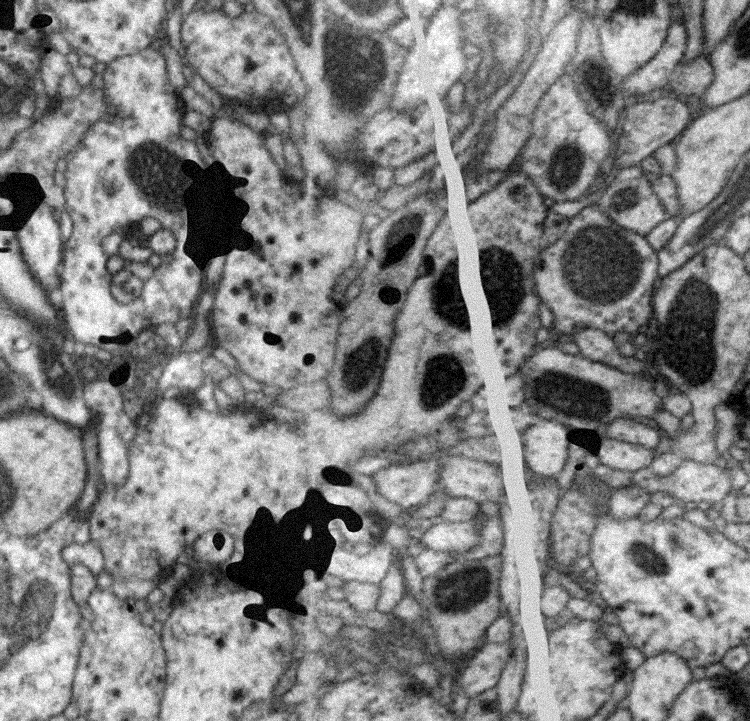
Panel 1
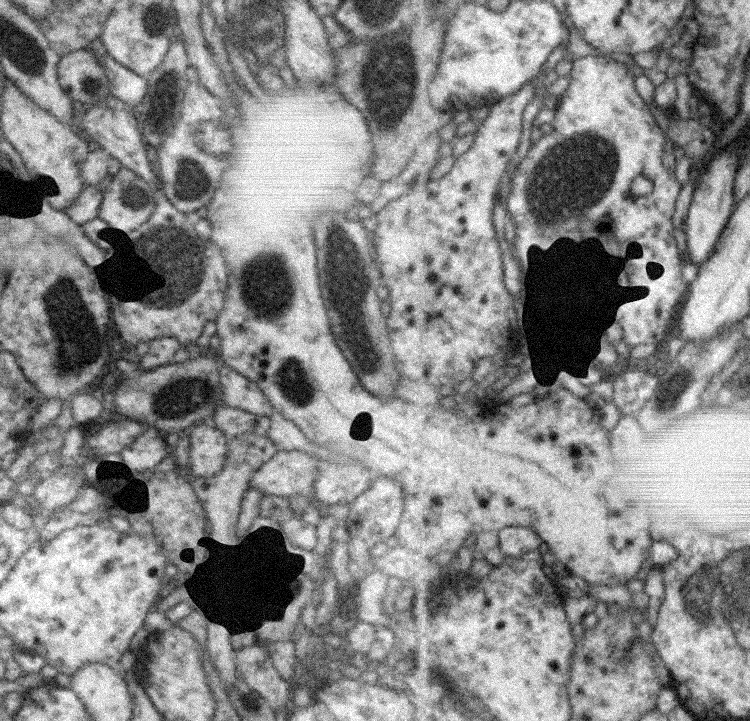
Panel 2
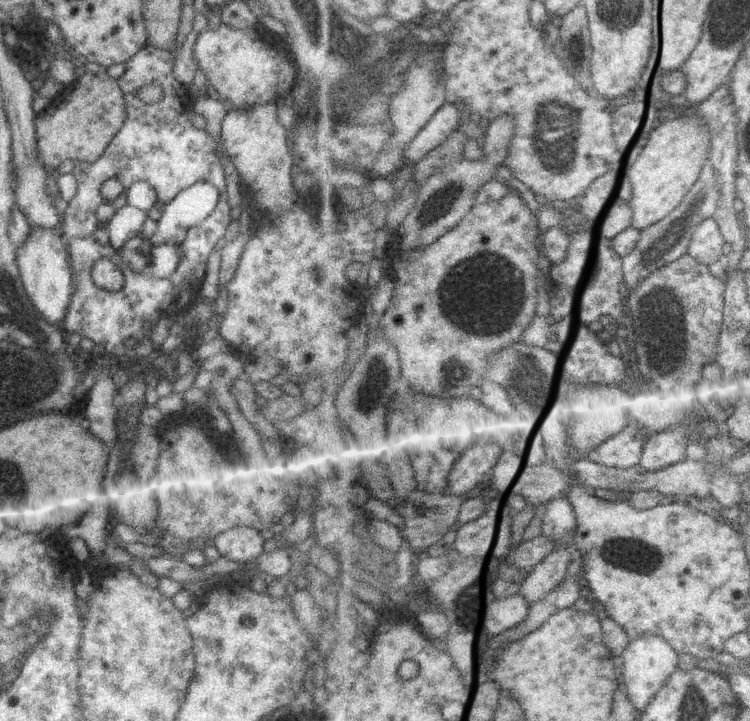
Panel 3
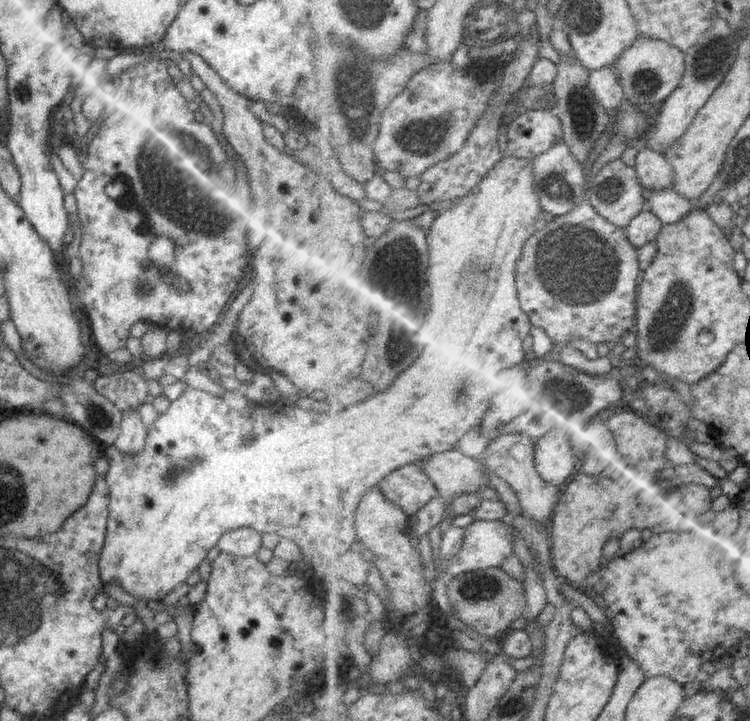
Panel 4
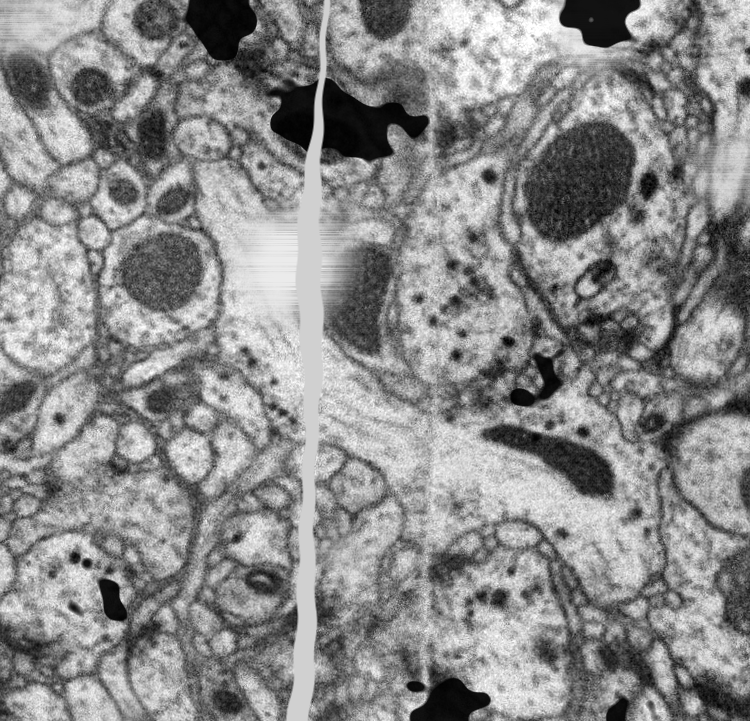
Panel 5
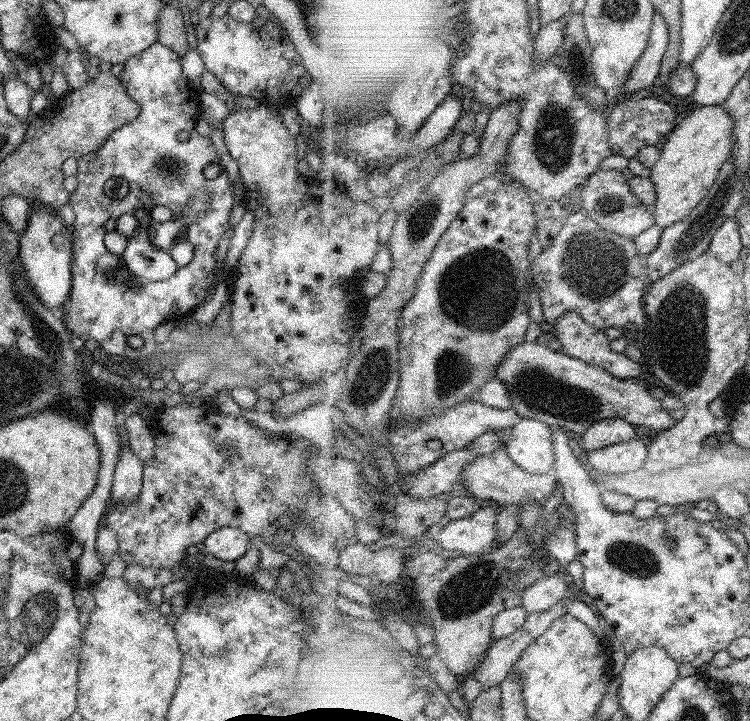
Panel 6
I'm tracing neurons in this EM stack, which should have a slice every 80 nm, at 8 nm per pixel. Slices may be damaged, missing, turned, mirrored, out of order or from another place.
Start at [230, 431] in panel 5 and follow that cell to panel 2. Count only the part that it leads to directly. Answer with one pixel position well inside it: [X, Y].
[220, 496]

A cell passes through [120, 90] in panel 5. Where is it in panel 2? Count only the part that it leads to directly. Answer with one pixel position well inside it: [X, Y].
[80, 75]

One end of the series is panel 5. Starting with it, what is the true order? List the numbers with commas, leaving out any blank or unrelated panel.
5, 4, 2, 1, 6, 3

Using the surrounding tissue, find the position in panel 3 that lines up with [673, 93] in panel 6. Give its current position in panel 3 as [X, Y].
[658, 92]

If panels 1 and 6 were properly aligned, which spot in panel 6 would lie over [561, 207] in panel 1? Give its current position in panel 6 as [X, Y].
[552, 209]

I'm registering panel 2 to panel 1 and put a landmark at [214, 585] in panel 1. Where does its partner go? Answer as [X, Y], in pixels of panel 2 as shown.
[519, 582]

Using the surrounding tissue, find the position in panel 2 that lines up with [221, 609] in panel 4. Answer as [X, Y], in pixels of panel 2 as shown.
[534, 604]

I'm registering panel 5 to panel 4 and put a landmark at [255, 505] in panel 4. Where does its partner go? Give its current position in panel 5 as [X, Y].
[507, 500]

